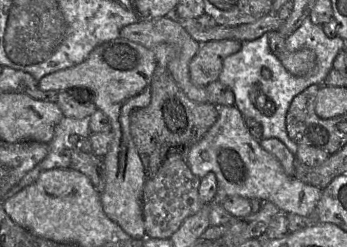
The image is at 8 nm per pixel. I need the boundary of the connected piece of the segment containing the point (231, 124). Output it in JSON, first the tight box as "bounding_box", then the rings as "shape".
{"bounding_box":[186,106,322,219],"shape":[[[220,106],[218,110],[217,121],[191,146],[186,158],[191,172],[198,178],[202,179],[209,172],[215,174],[217,192],[213,203],[221,204],[227,197],[237,195],[249,200],[270,201],[284,214],[297,214],[308,219],[321,198],[322,190],[288,176],[278,159],[250,134],[245,117],[236,106]]]}

